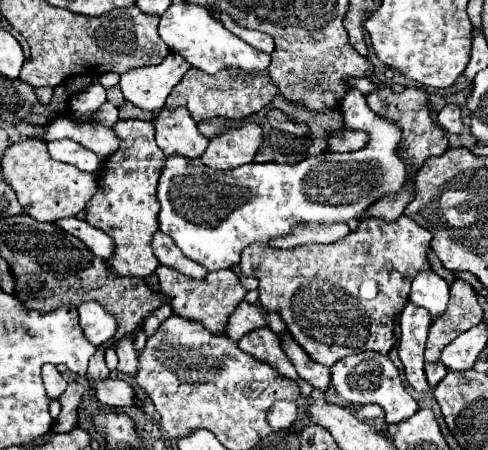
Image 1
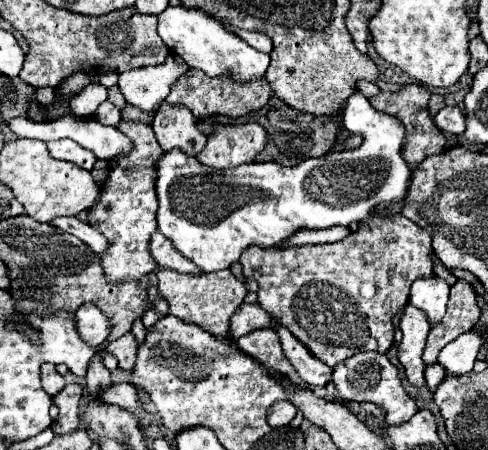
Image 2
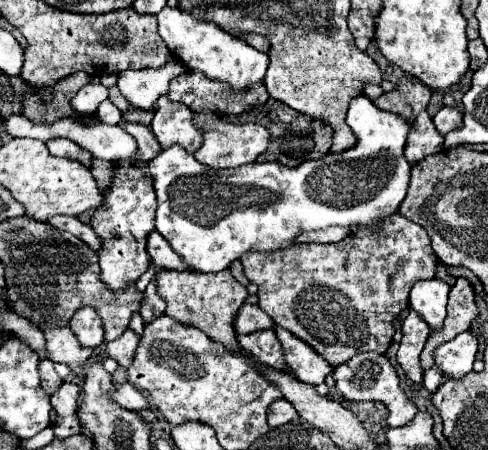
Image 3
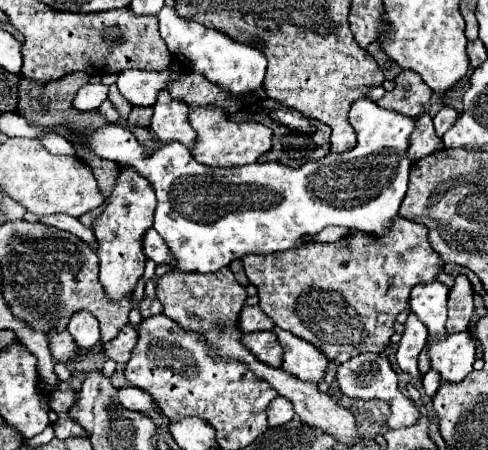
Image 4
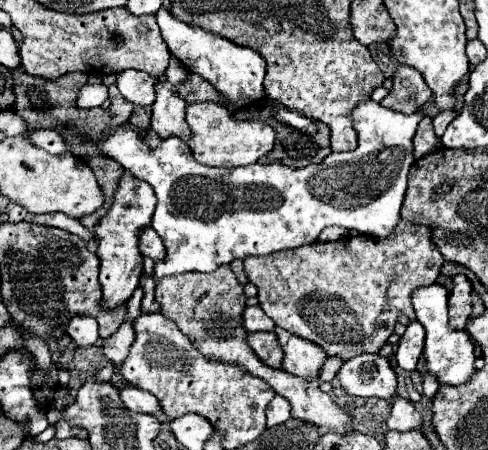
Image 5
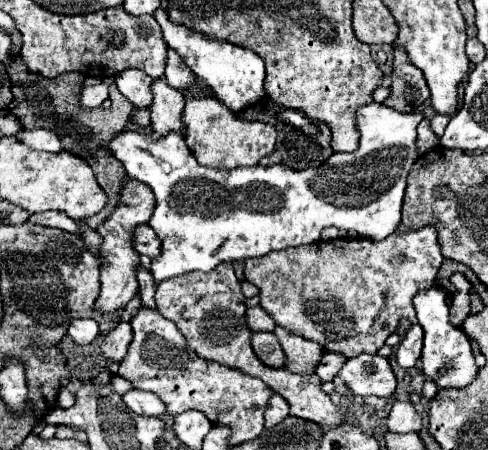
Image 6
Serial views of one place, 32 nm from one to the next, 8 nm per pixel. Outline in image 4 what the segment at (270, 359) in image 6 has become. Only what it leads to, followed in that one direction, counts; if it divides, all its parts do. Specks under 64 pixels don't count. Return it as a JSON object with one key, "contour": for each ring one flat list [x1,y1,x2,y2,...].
{"contour":[[272,330,268,332,250,332,242,336,242,344,264,364,272,368,282,366,282,346]]}

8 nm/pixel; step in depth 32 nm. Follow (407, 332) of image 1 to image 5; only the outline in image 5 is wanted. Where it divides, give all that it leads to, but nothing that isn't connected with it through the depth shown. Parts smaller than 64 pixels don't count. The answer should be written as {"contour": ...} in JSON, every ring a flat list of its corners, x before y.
{"contour":[[410,320,396,350,396,360,402,370,408,372,416,370,416,362,424,350,424,336,426,336,424,326,418,320]]}

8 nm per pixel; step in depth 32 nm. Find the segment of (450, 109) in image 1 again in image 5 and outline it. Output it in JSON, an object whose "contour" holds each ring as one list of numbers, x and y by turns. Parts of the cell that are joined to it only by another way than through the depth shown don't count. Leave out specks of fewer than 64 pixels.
{"contour":[[442,110,442,112,432,120,432,124,434,124,434,132,436,132,438,138,446,132,448,124,450,124,454,118,456,118,456,112,454,112,454,110]]}

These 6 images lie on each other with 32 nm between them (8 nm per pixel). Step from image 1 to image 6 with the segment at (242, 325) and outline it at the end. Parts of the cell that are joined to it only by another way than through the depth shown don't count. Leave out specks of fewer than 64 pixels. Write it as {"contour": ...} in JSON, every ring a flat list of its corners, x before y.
{"contour":[[254,306,254,308,246,310,246,324,252,332,260,332,260,330,274,332,274,328,276,328,274,320,260,306]]}

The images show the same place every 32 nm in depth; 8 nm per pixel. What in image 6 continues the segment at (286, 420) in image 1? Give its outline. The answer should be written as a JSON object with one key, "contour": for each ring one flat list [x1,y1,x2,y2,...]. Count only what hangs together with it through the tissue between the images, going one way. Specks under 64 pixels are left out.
{"contour":[[274,394,268,402,266,408,266,428,272,428,276,424,280,424,284,418,288,418,288,402,284,398,280,398,280,394]]}

